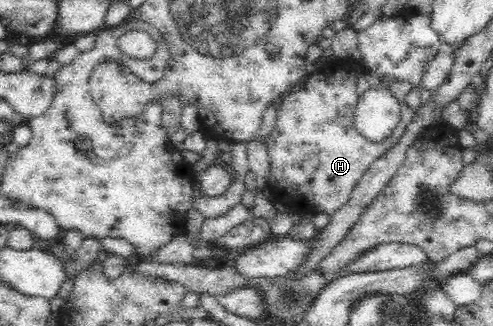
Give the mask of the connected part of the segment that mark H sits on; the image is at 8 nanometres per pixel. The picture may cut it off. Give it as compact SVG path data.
M331 57L324 61L320 69L308 74L302 84L285 94L280 100L276 111L276 122L266 143L270 167L266 178L266 189L271 192L273 201L280 202L298 215L314 218L319 213L327 213L333 217L354 194L355 187L371 164L389 151L399 137L403 135L407 123L413 119L414 110L406 104L407 94L415 89L405 79L393 79L386 82L389 91L398 99L402 109L400 121L379 143L365 139L354 126L354 111L358 99L362 96L365 87L357 87L363 77L367 77L369 69L363 63L353 62L350 58L337 59Z

